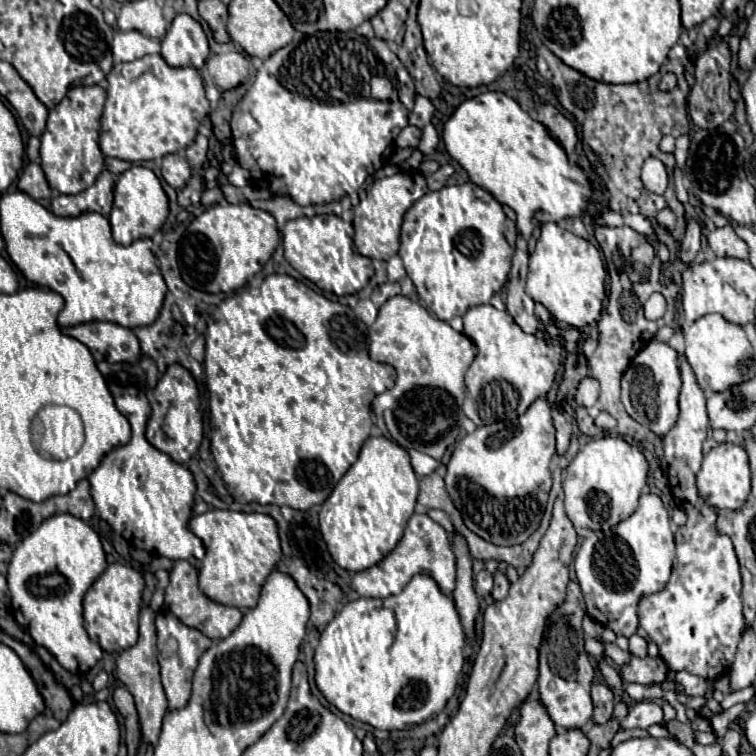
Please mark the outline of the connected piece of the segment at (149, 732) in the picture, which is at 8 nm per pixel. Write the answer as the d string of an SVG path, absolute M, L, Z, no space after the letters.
M142 606L140 610L140 638L134 646L122 650L116 658L116 670L118 670L118 680L128 688L128 692L134 696L140 724L142 724L142 734L144 740L150 744L156 744L160 726L162 726L162 716L168 712L168 702L160 684L160 668L158 668L158 650L156 650L156 612L150 606Z

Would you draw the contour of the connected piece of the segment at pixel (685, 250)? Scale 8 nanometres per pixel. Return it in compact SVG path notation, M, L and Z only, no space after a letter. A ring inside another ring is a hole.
M690 220L686 226L686 236L682 240L682 250L680 250L680 260L684 264L692 264L698 250L700 250L700 224L696 220Z

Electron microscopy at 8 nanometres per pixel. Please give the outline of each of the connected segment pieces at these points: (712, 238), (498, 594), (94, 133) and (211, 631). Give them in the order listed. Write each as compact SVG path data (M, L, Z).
M730 224L724 228L712 230L708 234L708 246L714 250L714 254L718 258L748 260L748 244L736 236L736 232Z
M500 562L500 572L494 576L494 590L492 590L492 598L498 602L498 600L504 600L508 596L508 580L506 580L506 562Z
M74 86L66 98L50 110L48 126L40 136L40 166L52 190L60 194L78 194L86 190L104 170L104 154L98 146L100 116L104 110L106 92L100 86Z
M178 560L174 562L174 568L170 572L170 584L166 588L166 596L164 596L164 606L168 612L172 612L182 624L200 630L204 636L212 638L212 640L222 640L226 636L230 636L230 632L240 624L242 620L242 612L238 608L232 606L224 606L218 602L212 602L210 598L206 598L200 588L198 588L198 570L186 562L186 560Z

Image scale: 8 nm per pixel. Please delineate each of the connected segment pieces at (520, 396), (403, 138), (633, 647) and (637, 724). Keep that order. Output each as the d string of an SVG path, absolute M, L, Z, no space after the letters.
M490 304L474 306L464 314L464 334L476 344L478 354L472 362L472 366L466 372L466 408L470 414L470 420L474 424L492 424L498 420L516 420L522 416L530 404L538 398L546 398L548 390L554 384L558 366L562 362L562 344L556 338L544 336L538 338L534 334L526 334L508 312L496 310Z
M406 126L406 128L398 134L398 138L396 138L396 144L398 144L400 148L416 148L418 142L420 142L420 130L418 130L416 126Z
M638 634L630 636L630 654L638 656L638 658L646 658L648 656L648 648L646 648L646 640Z
M636 702L636 706L622 720L620 728L650 728L662 722L662 708L656 702Z

